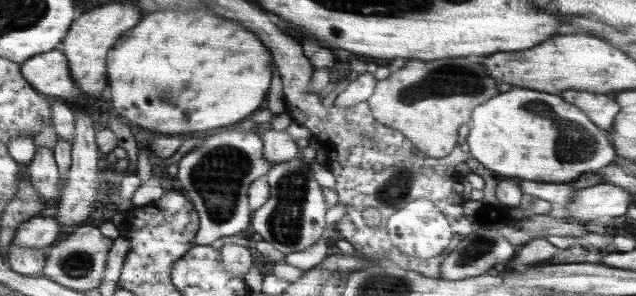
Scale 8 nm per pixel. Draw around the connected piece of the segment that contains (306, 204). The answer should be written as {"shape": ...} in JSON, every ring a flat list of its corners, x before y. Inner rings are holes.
{"shape":[[298,154,288,161,276,163,265,175,270,187,270,197,258,209,253,211,252,230,258,233,281,254,287,255,296,250,308,249,309,246,320,241,327,222,324,222,326,214,326,202,322,186,314,180,314,172,308,162,302,160]]}

